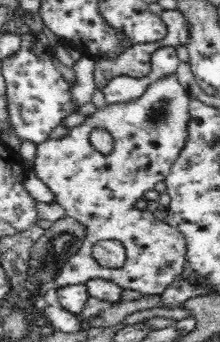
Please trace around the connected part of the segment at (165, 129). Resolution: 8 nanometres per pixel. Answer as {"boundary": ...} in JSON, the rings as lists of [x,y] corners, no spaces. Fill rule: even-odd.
{"boundary":[[[170,74],[154,82],[137,100],[107,105],[88,117],[85,124],[69,129],[68,137],[48,140],[37,146],[32,170],[50,188],[57,203],[66,210],[67,216],[78,220],[86,229],[86,238],[80,250],[72,254],[70,260],[60,268],[54,280],[55,287],[84,285],[85,282],[99,278],[122,286],[123,290],[161,295],[164,289],[181,274],[187,254],[184,235],[164,221],[153,220],[150,211],[135,209],[134,204],[139,198],[143,198],[146,191],[153,189],[155,184],[165,180],[174,161],[186,146],[187,127],[191,118],[190,100],[189,93],[178,83],[176,74]],[[96,128],[104,128],[112,135],[114,150],[110,154],[97,152],[90,143],[90,132]],[[112,239],[122,242],[126,251],[125,263],[117,269],[100,266],[92,254],[92,248],[98,240]]]}

